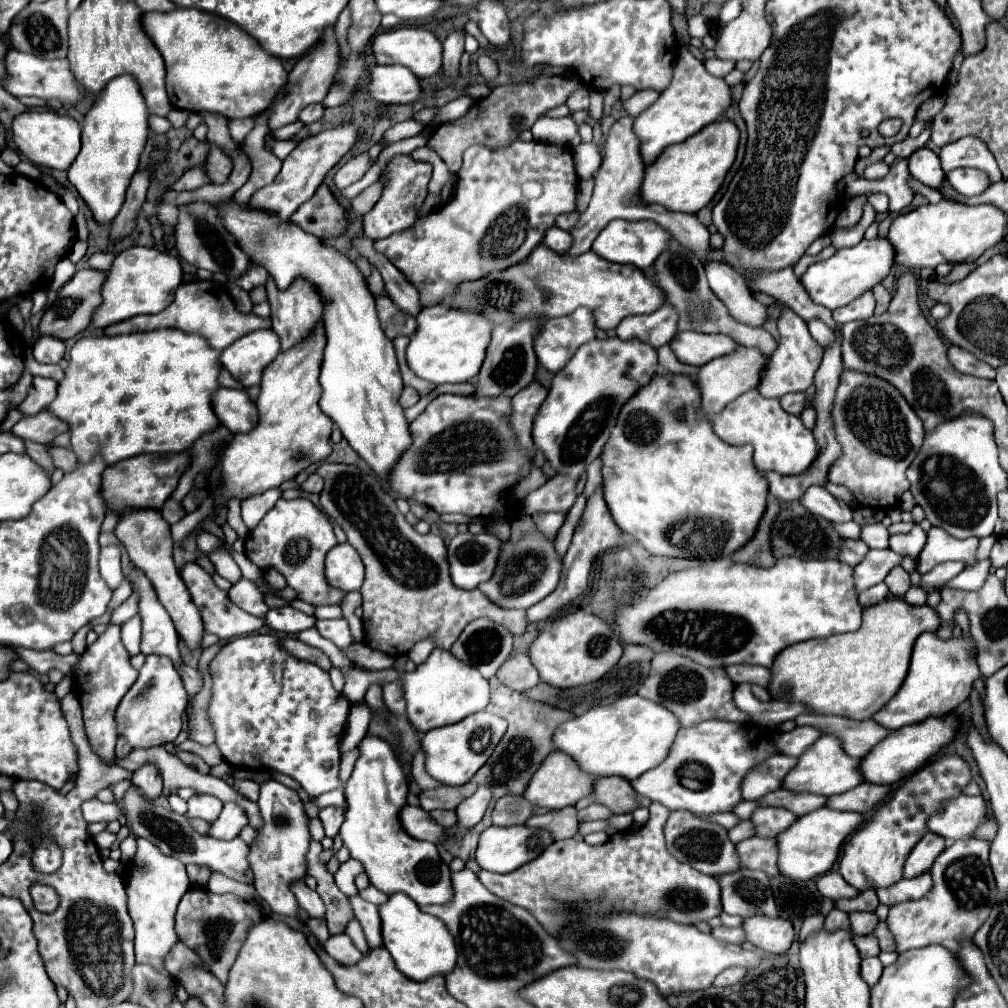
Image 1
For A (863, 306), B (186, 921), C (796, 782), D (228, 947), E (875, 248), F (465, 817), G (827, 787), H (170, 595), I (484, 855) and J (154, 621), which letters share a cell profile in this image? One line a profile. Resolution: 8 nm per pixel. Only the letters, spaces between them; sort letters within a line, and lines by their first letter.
A
B D
C G
E
F
H
I
J

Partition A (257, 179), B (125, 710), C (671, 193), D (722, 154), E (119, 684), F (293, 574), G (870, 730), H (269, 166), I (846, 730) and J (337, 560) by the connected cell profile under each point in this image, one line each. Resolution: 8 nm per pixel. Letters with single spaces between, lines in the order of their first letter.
A H
B
C D
E
F
G I
J

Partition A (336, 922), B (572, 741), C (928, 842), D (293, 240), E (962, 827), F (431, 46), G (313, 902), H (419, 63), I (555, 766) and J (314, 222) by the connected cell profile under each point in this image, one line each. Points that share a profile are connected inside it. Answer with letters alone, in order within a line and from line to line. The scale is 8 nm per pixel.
A
B
C
D
E
F H
G
I
J

